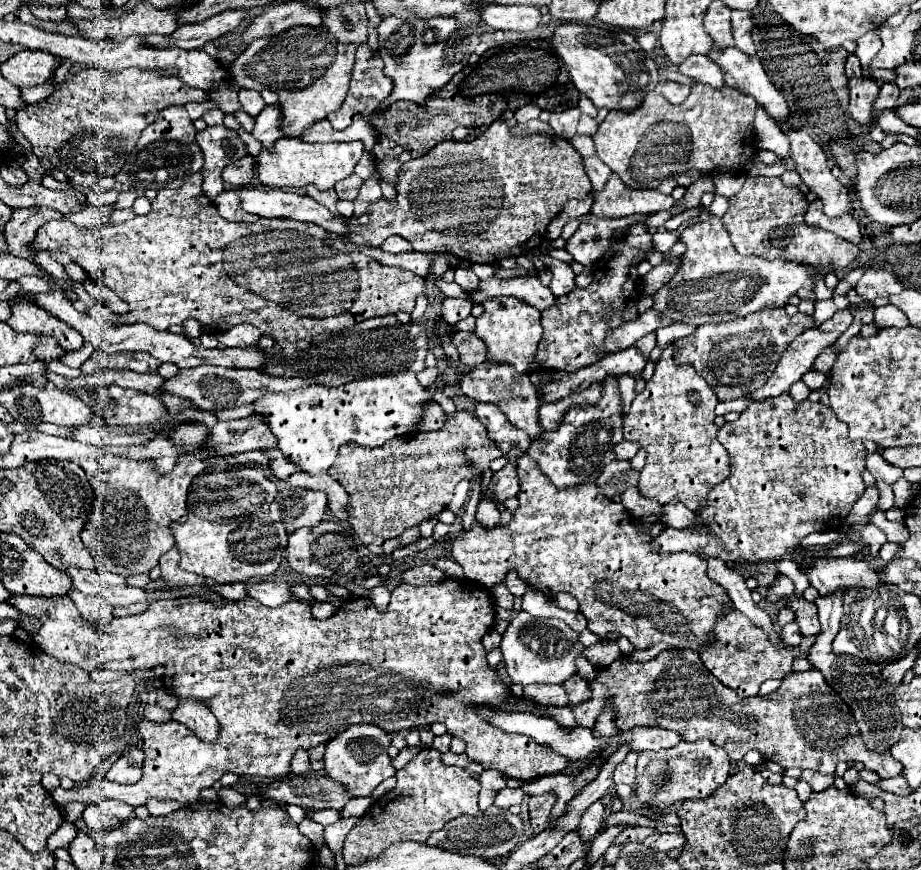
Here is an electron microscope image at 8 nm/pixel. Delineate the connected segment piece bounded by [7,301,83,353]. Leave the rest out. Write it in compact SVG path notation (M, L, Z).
M15 301L11 305L11 319L7 321L15 331L31 331L47 337L55 337L59 345L63 345L65 353L79 351L83 345L83 337L71 329L67 323L59 321L45 309L29 303L29 301Z

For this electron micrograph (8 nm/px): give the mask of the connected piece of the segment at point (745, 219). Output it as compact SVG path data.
M747 177L741 191L729 199L729 211L723 215L723 225L729 231L735 249L743 255L759 255L763 259L787 259L787 261L809 263L809 265L835 263L839 271L849 267L859 253L857 245L853 245L829 231L821 231L817 227L807 227L803 223L805 211L807 211L807 199L797 187L781 185L779 177Z

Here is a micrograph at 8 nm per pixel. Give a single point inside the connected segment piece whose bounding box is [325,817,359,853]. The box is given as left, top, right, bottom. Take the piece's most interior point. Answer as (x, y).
(335, 834)

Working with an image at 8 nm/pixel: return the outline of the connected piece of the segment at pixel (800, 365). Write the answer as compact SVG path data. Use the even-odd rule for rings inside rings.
M863 301L863 303L859 303L859 305L853 305L851 309L841 309L841 311L837 311L829 321L825 321L823 325L819 325L819 327L815 327L815 329L807 329L805 333L801 333L799 337L795 337L795 341L791 341L791 345L783 351L783 357L779 359L779 365L777 365L775 373L767 379L767 383L765 383L759 391L753 393L753 399L759 401L759 399L765 399L765 397L777 397L777 395L789 391L789 387L791 387L795 381L799 381L805 371L811 369L815 357L817 357L827 345L831 345L833 341L837 341L837 337L853 323L853 311L855 311L855 309L861 309L861 311L863 311L863 309L871 309L871 307L873 307L873 305L871 305L869 301Z

